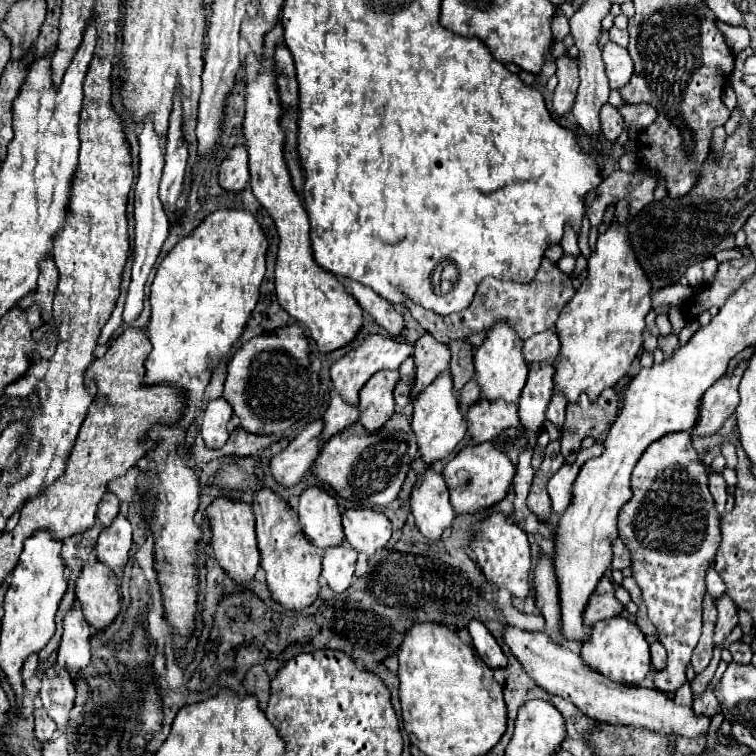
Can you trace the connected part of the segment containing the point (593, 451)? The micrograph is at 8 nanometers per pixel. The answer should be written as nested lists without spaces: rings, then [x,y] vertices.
[[[594,443],[590,449],[582,449],[580,455],[576,457],[574,463],[566,463],[558,469],[558,473],[548,481],[546,489],[548,489],[548,495],[552,499],[552,509],[560,515],[564,513],[564,507],[570,503],[570,489],[572,489],[572,483],[580,471],[580,467],[584,465],[584,461],[592,459],[592,457],[598,457],[602,453],[602,443]]]

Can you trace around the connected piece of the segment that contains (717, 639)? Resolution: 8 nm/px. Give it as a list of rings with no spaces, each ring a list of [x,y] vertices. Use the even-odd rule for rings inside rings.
[[[726,595],[716,601],[716,607],[718,607],[718,621],[716,621],[716,631],[714,631],[714,647],[720,647],[722,641],[730,635],[730,631],[738,623],[738,609],[732,603],[732,599],[728,599]]]

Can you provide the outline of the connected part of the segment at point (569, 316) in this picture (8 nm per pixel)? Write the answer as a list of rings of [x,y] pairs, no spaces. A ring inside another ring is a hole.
[[[610,223],[606,233],[598,237],[596,249],[588,259],[586,281],[556,321],[560,353],[552,363],[554,393],[564,395],[568,403],[578,403],[580,393],[586,393],[594,403],[604,389],[614,387],[628,373],[642,349],[644,317],[652,309],[650,303],[648,279],[644,279],[644,273],[636,267],[636,259],[632,259],[632,251],[628,251],[624,225]]]

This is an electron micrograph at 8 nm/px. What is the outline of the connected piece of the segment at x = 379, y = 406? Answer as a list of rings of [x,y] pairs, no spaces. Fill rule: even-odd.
[[[380,371],[360,389],[358,423],[362,423],[366,431],[378,431],[394,415],[392,387],[396,385],[398,375],[398,371]]]

